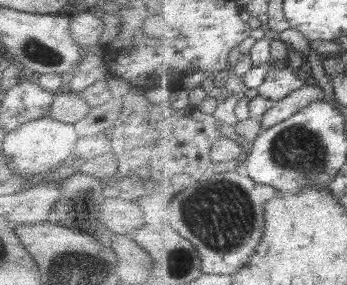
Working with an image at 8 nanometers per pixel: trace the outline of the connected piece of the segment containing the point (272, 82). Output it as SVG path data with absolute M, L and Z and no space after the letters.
M287 65L282 69L269 70L258 92L267 99L280 100L289 98L291 93L303 88L304 83L301 71Z

